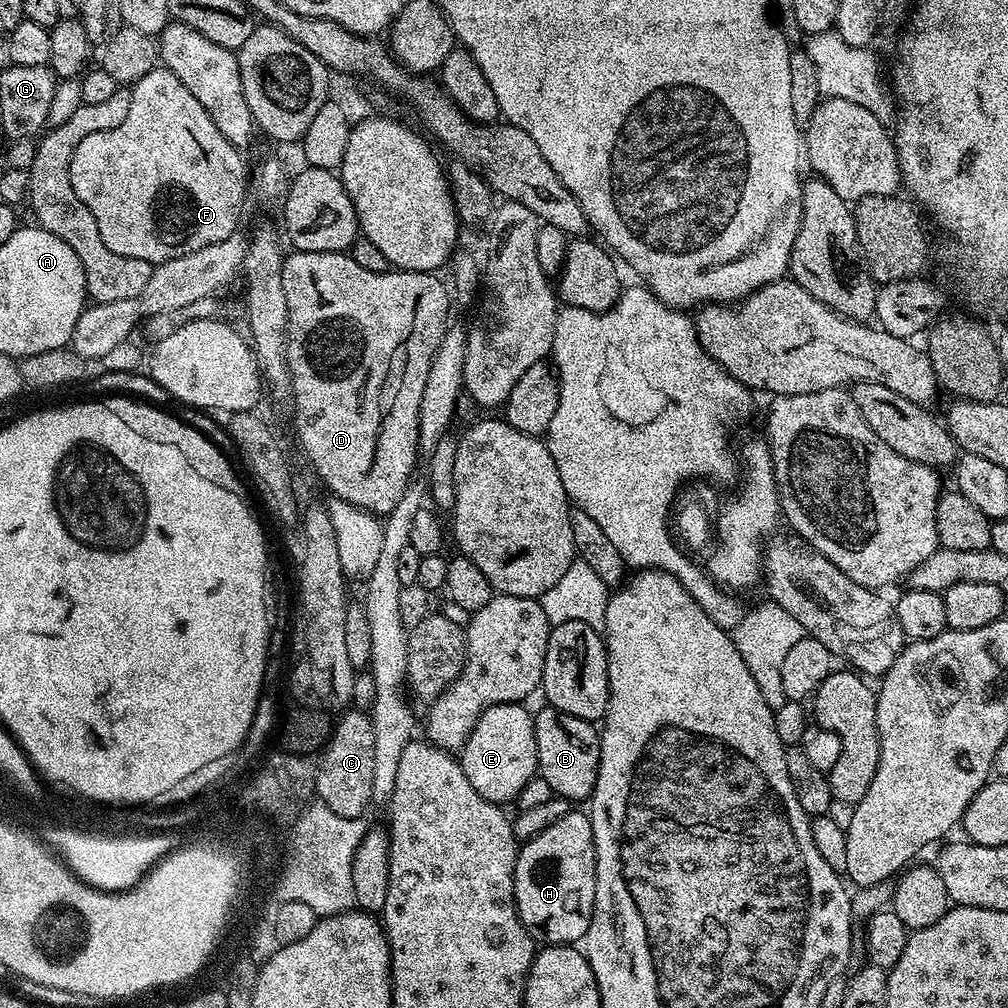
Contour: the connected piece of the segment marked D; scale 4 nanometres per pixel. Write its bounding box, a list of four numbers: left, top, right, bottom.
[282,251,450,514]

